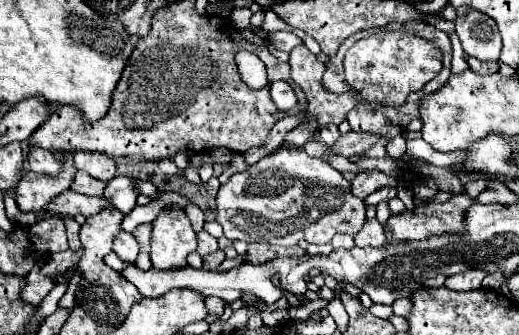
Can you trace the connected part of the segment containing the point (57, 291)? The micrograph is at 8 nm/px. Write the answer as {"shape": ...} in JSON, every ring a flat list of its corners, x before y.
{"shape":[[57,284,57,286,43,298,37,316,43,316,43,318,45,318,45,316,49,316,49,312,55,312,55,310,57,310,57,304,59,304,59,300,61,300,61,296,65,294,65,290,67,290,67,284]]}

